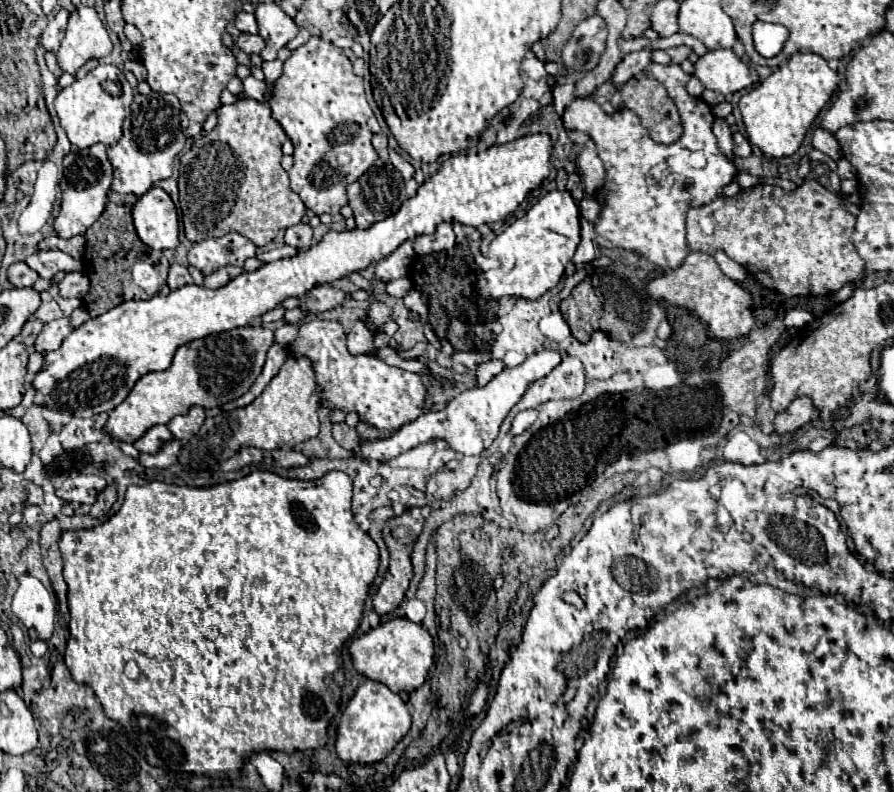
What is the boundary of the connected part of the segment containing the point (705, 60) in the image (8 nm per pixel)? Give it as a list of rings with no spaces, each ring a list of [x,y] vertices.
[[[710,50],[696,62],[694,76],[700,78],[704,88],[724,96],[758,84],[758,72],[744,64],[734,50]]]

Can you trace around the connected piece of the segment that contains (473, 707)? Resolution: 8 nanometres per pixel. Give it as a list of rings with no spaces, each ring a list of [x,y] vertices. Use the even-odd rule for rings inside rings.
[[[478,684],[476,692],[474,692],[474,694],[472,694],[472,698],[470,698],[468,716],[472,716],[472,714],[480,712],[480,710],[482,710],[482,706],[484,706],[484,702],[486,702],[486,684]]]

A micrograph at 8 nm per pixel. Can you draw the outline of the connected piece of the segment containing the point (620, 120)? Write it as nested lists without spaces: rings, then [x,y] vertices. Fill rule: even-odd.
[[[648,64],[646,74],[664,84],[668,96],[674,100],[674,104],[680,110],[684,132],[682,132],[682,138],[676,140],[674,144],[668,144],[668,146],[656,144],[640,126],[638,116],[630,109],[622,108],[616,110],[612,116],[608,116],[590,98],[576,98],[565,109],[562,120],[566,130],[582,130],[594,140],[596,154],[600,156],[606,168],[604,188],[596,192],[596,200],[602,204],[602,218],[596,222],[596,242],[602,248],[622,248],[622,250],[636,252],[640,256],[646,256],[652,264],[660,268],[676,270],[682,266],[684,258],[688,256],[686,226],[684,226],[688,208],[704,206],[704,204],[710,204],[714,198],[718,198],[722,194],[722,188],[734,180],[736,168],[720,152],[716,144],[716,138],[712,134],[712,122],[715,120],[712,108],[702,98],[694,98],[686,92],[686,82],[690,80],[690,76],[684,74],[678,64],[668,64],[668,66]]]

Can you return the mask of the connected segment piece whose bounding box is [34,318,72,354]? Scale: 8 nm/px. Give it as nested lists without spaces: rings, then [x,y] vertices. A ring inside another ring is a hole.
[[[56,318],[52,322],[46,322],[42,332],[36,338],[36,350],[40,354],[44,354],[46,350],[56,350],[62,342],[62,338],[66,338],[70,334],[70,318]]]

